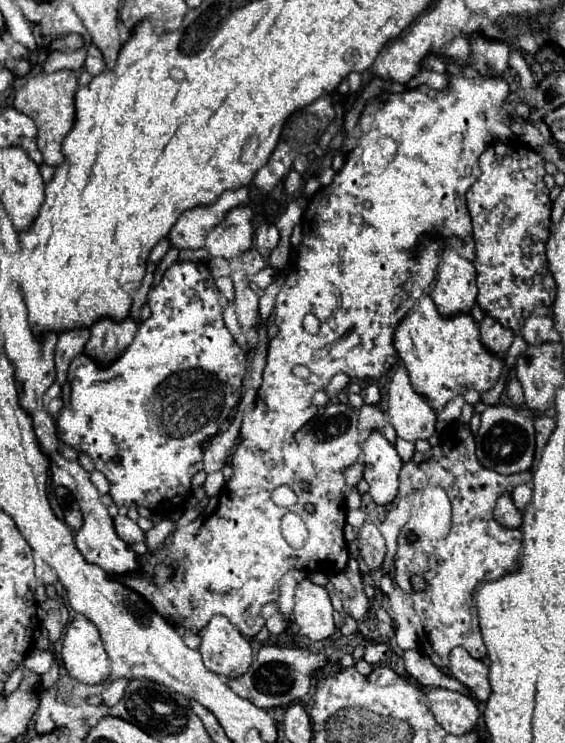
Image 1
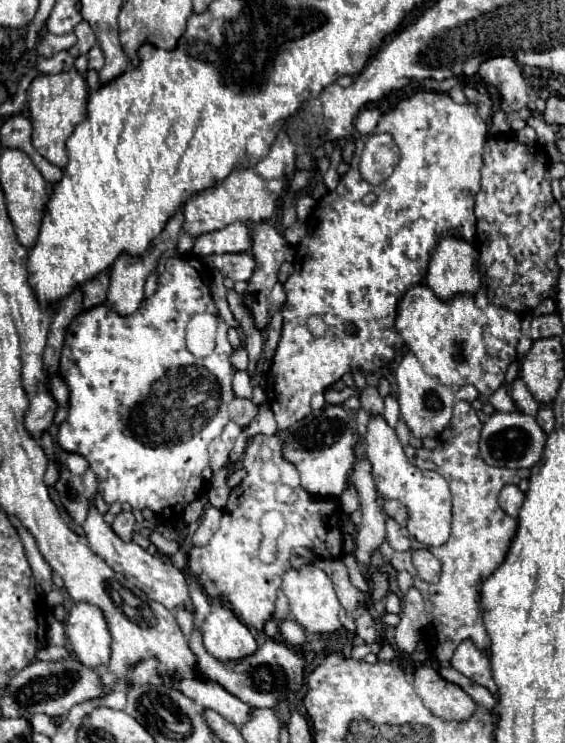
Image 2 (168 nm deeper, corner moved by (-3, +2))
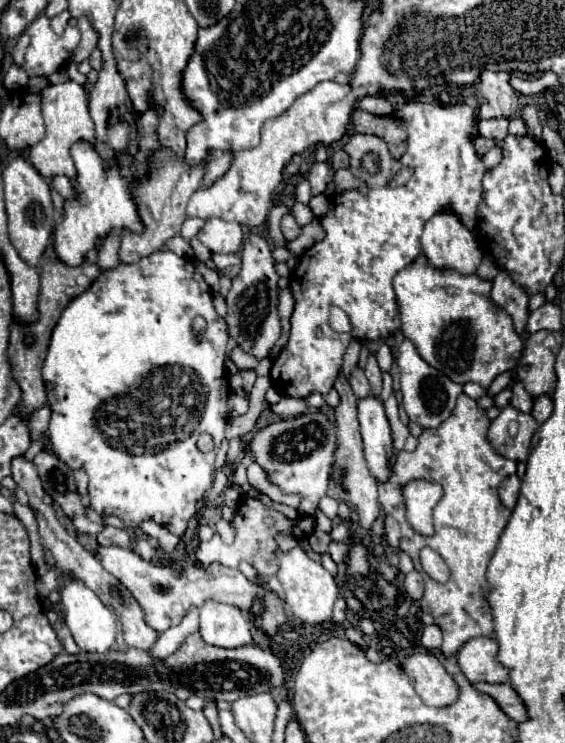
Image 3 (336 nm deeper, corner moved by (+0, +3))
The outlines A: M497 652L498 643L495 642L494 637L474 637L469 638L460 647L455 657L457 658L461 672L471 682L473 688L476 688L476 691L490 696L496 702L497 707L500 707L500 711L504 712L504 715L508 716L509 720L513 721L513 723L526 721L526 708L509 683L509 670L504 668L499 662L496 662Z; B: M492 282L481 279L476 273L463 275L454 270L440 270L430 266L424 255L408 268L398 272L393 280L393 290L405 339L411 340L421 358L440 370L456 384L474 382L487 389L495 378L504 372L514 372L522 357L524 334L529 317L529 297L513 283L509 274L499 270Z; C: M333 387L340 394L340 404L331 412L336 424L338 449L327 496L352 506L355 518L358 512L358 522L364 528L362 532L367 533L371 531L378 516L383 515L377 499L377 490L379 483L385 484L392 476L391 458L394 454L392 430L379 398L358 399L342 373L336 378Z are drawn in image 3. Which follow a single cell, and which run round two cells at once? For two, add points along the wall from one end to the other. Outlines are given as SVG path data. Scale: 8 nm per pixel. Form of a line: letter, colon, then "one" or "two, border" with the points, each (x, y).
A: two, border (508, 683), (477, 681), (473, 685)
B: two, border (491, 282), (490, 299), (510, 317), (513, 329), (522, 336)
C: two, border (359, 399), (356, 404), (356, 415), (363, 445), (363, 454), (369, 472), (378, 483)

